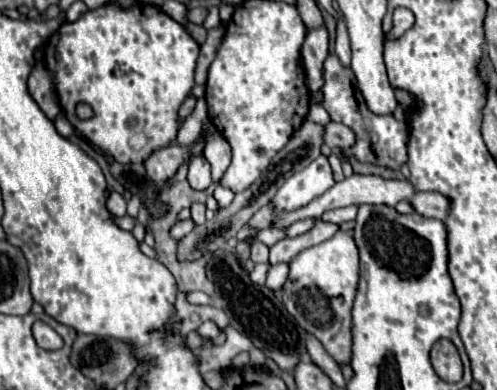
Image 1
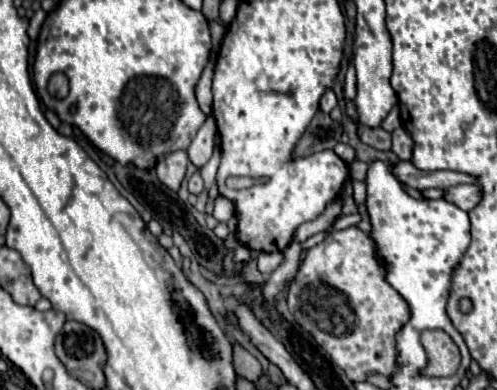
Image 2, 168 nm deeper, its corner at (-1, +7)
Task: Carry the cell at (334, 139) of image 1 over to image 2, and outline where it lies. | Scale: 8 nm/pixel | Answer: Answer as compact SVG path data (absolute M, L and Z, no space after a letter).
M363 124L357 126L357 136L363 144L375 148L375 150L389 150L391 148L391 134L383 128L365 128Z

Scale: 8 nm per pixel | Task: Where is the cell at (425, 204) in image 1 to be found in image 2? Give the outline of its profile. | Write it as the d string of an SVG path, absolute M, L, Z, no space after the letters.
M459 184L459 186L443 190L443 198L447 202L459 206L461 210L471 210L479 202L481 190L475 184Z

